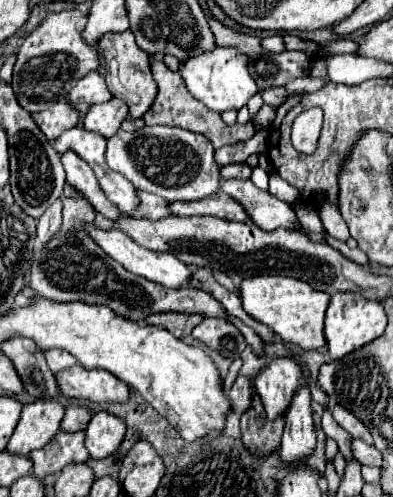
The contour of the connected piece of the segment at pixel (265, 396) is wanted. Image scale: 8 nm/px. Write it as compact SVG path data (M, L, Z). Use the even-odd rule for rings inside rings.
M292 357L274 359L256 375L254 387L264 403L264 411L270 421L288 411L292 395L296 395L296 389L302 385L300 377L300 367Z

